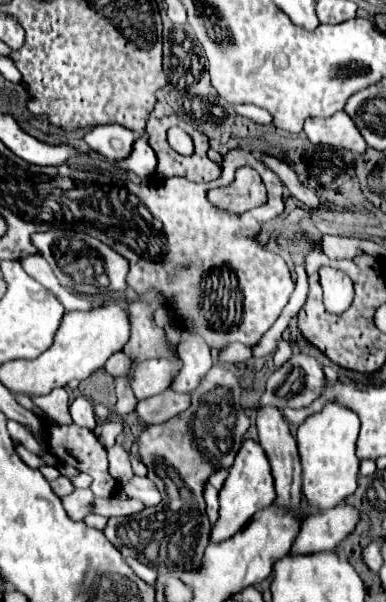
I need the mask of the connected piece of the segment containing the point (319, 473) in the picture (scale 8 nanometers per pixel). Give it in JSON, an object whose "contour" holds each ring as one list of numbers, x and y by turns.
{"contour":[[327,402,319,414,311,414,297,430,297,446,299,446,299,456,303,464,303,492,307,496,307,502,317,508,317,510,327,510,335,508,345,502,349,494,355,492,357,488,357,474,359,474,359,458,355,454,355,442,359,434,359,418,357,414,341,406,337,402]]}

